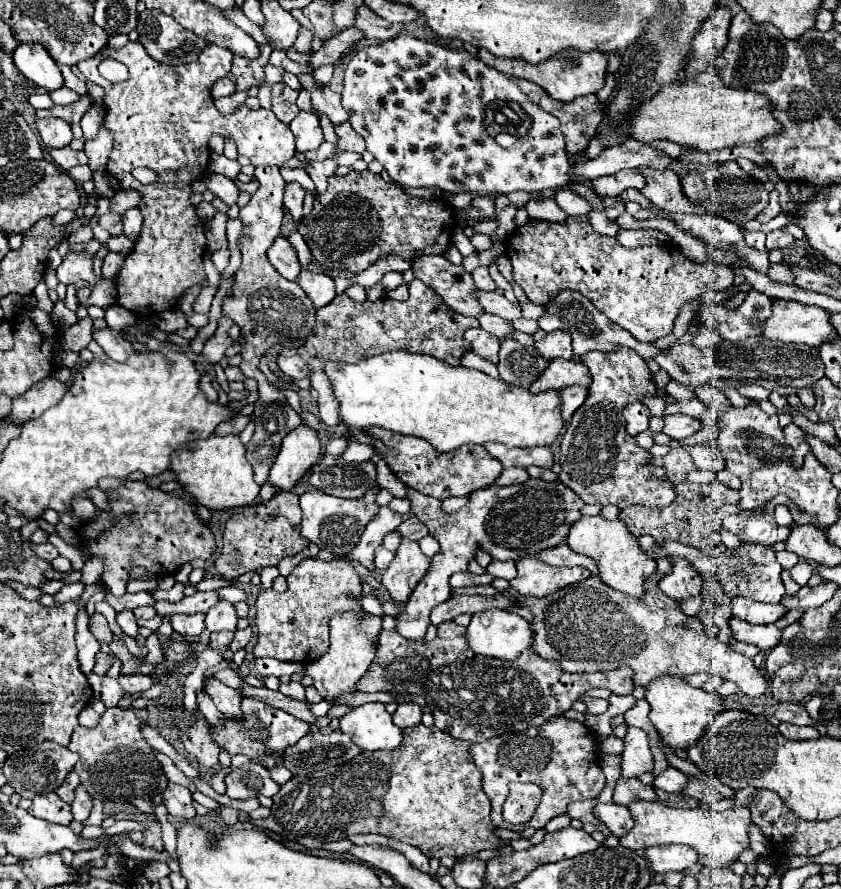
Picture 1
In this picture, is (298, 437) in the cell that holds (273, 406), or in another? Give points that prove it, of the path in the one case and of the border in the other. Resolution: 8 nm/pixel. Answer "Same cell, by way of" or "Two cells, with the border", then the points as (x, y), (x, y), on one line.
Two cells, with the border (268, 481), (272, 465), (281, 451), (283, 438), (293, 428), (297, 428), (297, 426), (302, 424)

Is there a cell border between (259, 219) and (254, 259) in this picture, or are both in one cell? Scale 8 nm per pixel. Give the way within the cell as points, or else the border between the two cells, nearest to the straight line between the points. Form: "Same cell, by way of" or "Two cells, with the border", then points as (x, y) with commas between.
Same cell, by way of (258, 239)

